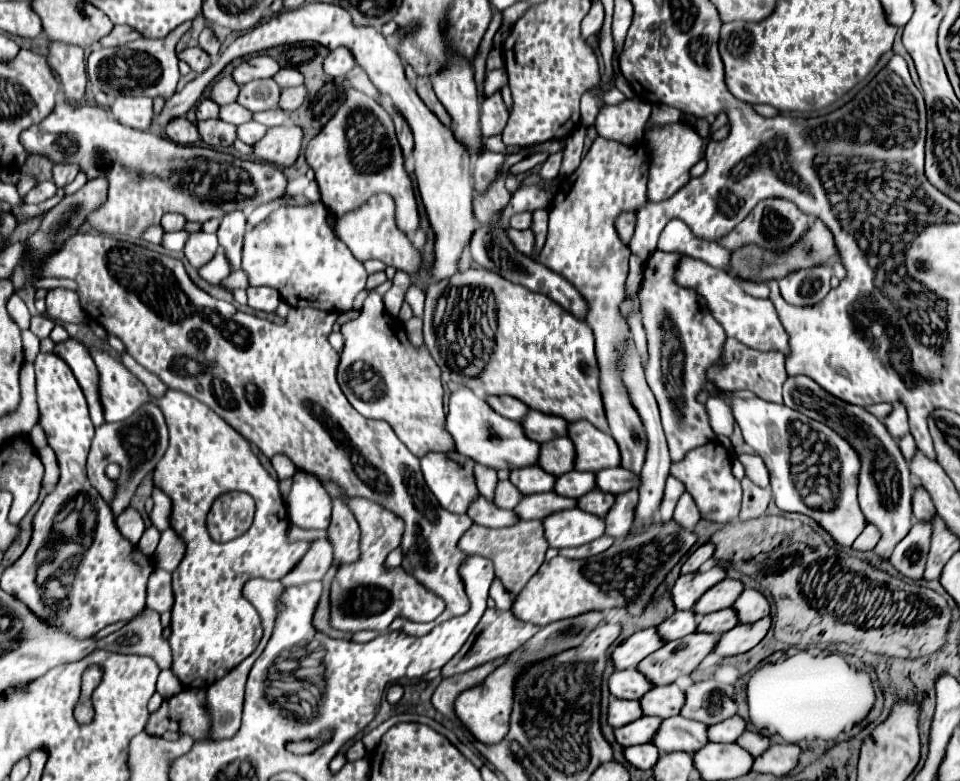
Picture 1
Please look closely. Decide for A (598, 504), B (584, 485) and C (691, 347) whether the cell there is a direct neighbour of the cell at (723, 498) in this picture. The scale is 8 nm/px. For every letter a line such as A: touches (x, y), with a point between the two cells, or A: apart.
A: apart
B: apart
C: touches (692, 449)

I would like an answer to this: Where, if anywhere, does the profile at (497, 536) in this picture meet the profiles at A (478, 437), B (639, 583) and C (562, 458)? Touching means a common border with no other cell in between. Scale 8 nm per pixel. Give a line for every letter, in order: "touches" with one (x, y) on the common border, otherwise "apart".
A: apart
B: touches (529, 578)
C: apart

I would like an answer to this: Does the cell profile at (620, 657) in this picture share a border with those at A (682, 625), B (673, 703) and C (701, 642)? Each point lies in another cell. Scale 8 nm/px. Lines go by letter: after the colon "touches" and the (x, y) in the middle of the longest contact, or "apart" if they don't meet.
A: touches (659, 635)
B: apart
C: touches (648, 655)

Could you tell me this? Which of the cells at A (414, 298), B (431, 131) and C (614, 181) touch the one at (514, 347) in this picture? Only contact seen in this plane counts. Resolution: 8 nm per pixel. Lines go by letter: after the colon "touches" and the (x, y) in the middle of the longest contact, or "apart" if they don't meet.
A: touches (424, 302)
B: touches (445, 279)
C: touches (598, 375)

